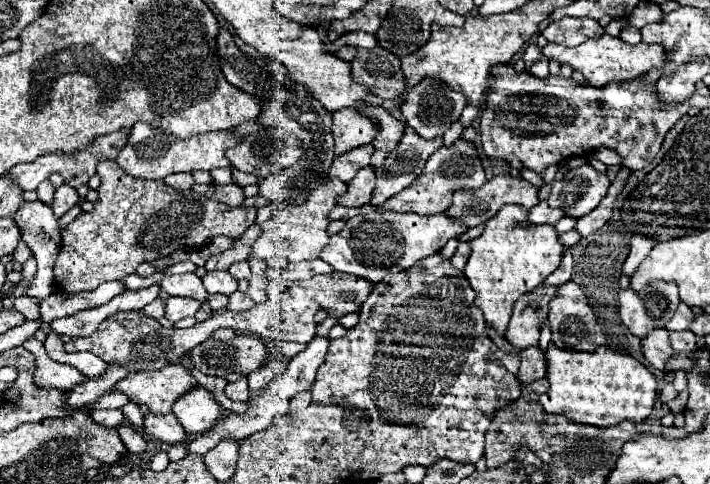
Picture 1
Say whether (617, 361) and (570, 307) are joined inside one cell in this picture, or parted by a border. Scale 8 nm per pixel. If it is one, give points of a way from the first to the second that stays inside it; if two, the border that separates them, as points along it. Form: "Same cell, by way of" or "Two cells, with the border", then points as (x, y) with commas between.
Two cells, with the border (551, 341), (562, 350), (571, 350), (574, 352), (595, 352), (600, 346), (607, 345)

